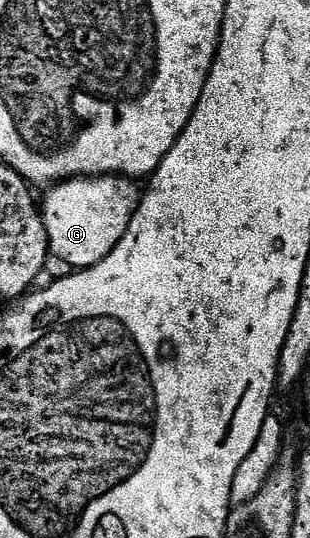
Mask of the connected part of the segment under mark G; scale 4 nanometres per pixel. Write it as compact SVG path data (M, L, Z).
M107 175L104 177L71 177L68 181L57 182L49 190L50 194L40 205L42 222L48 231L50 252L59 257L71 270L87 269L100 259L104 259L124 239L124 231L128 231L128 223L132 223L132 215L136 211L140 200L140 185L137 180L121 175Z

